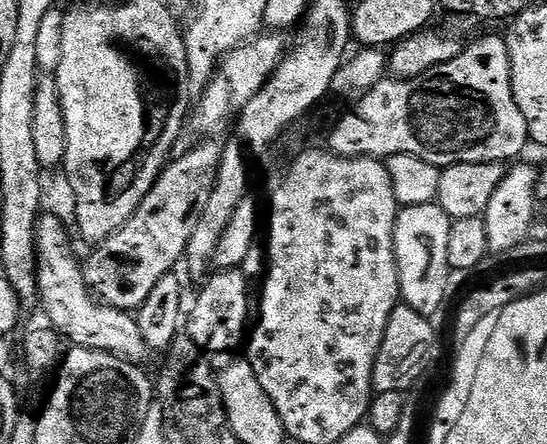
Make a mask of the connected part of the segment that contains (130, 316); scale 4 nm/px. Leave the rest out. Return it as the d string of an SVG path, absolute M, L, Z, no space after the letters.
M48 212L41 213L36 224L36 279L38 280L39 309L48 313L47 321L53 330L58 331L72 346L85 346L117 354L137 364L147 363L150 351L142 332L136 323L135 313L105 306L89 290L84 279L81 259L76 259L68 230L60 218Z

